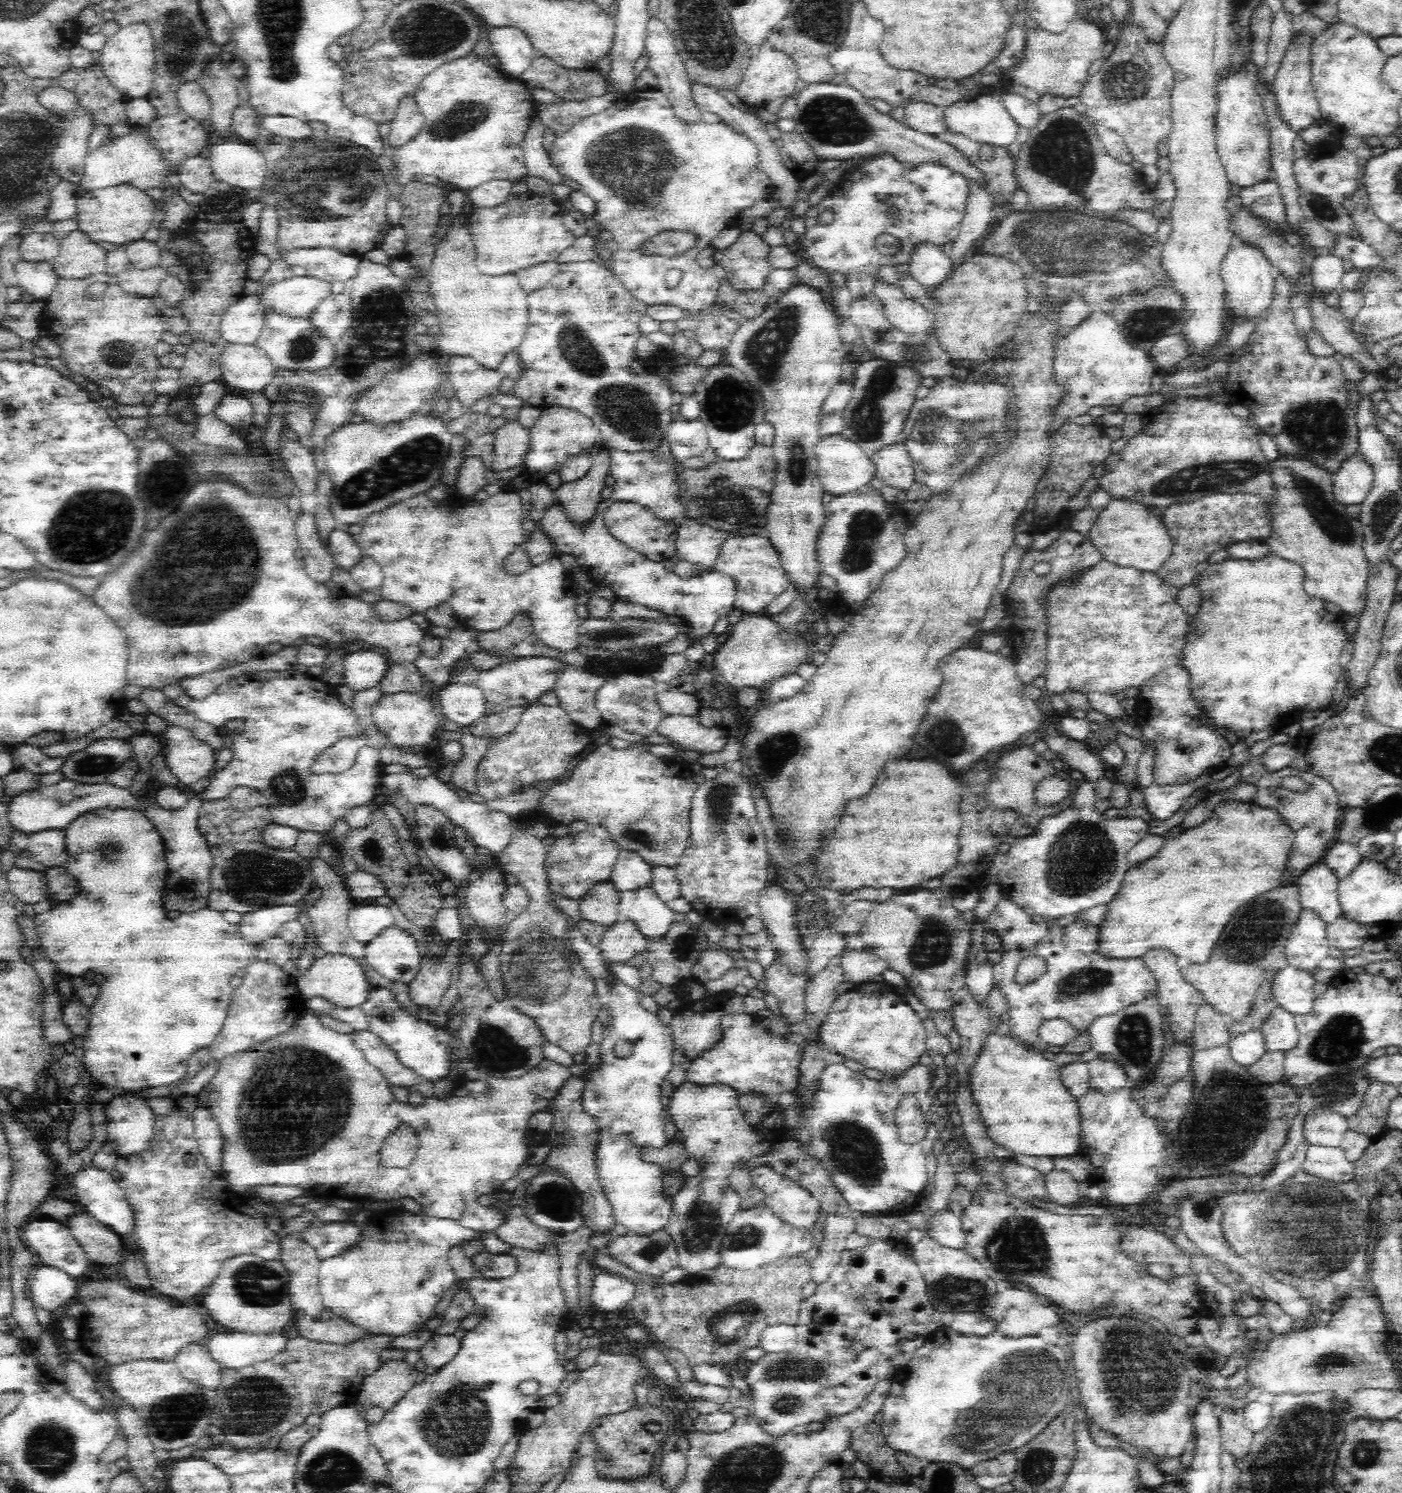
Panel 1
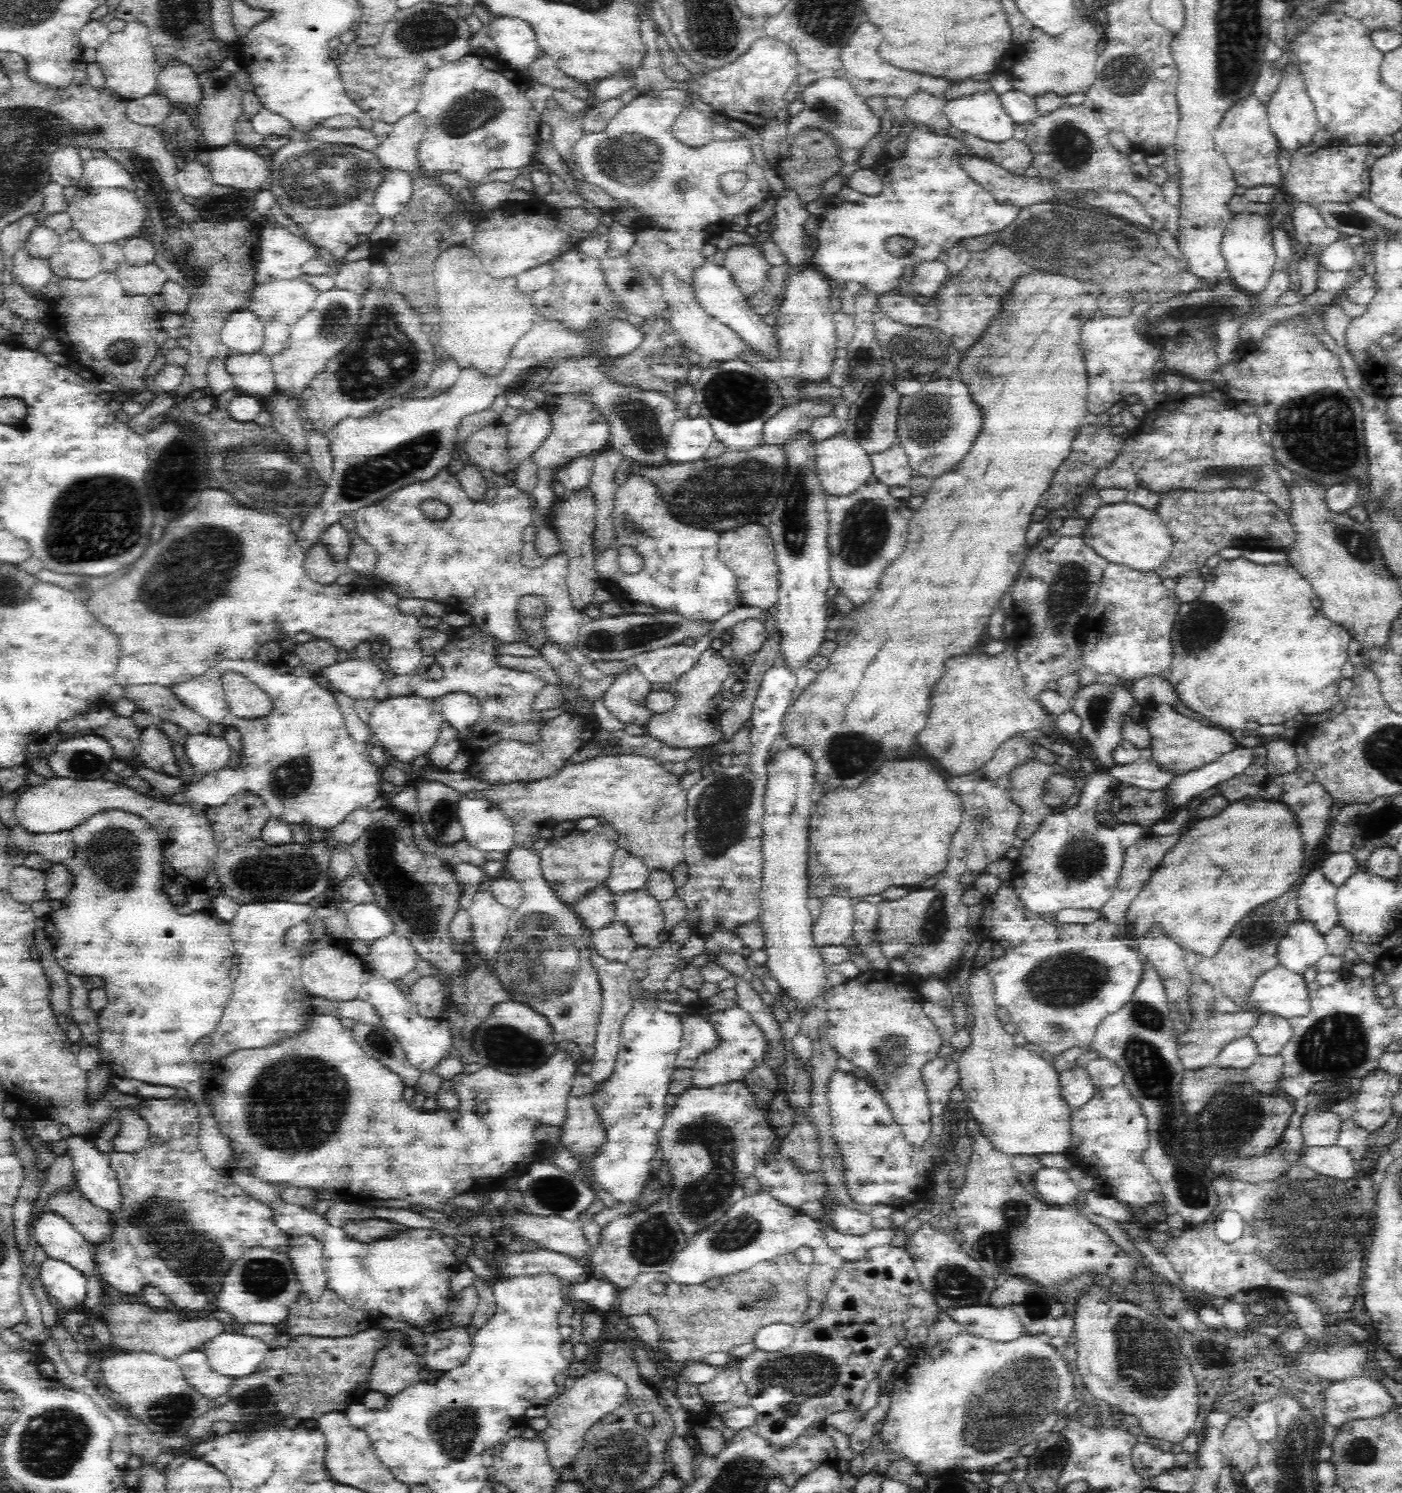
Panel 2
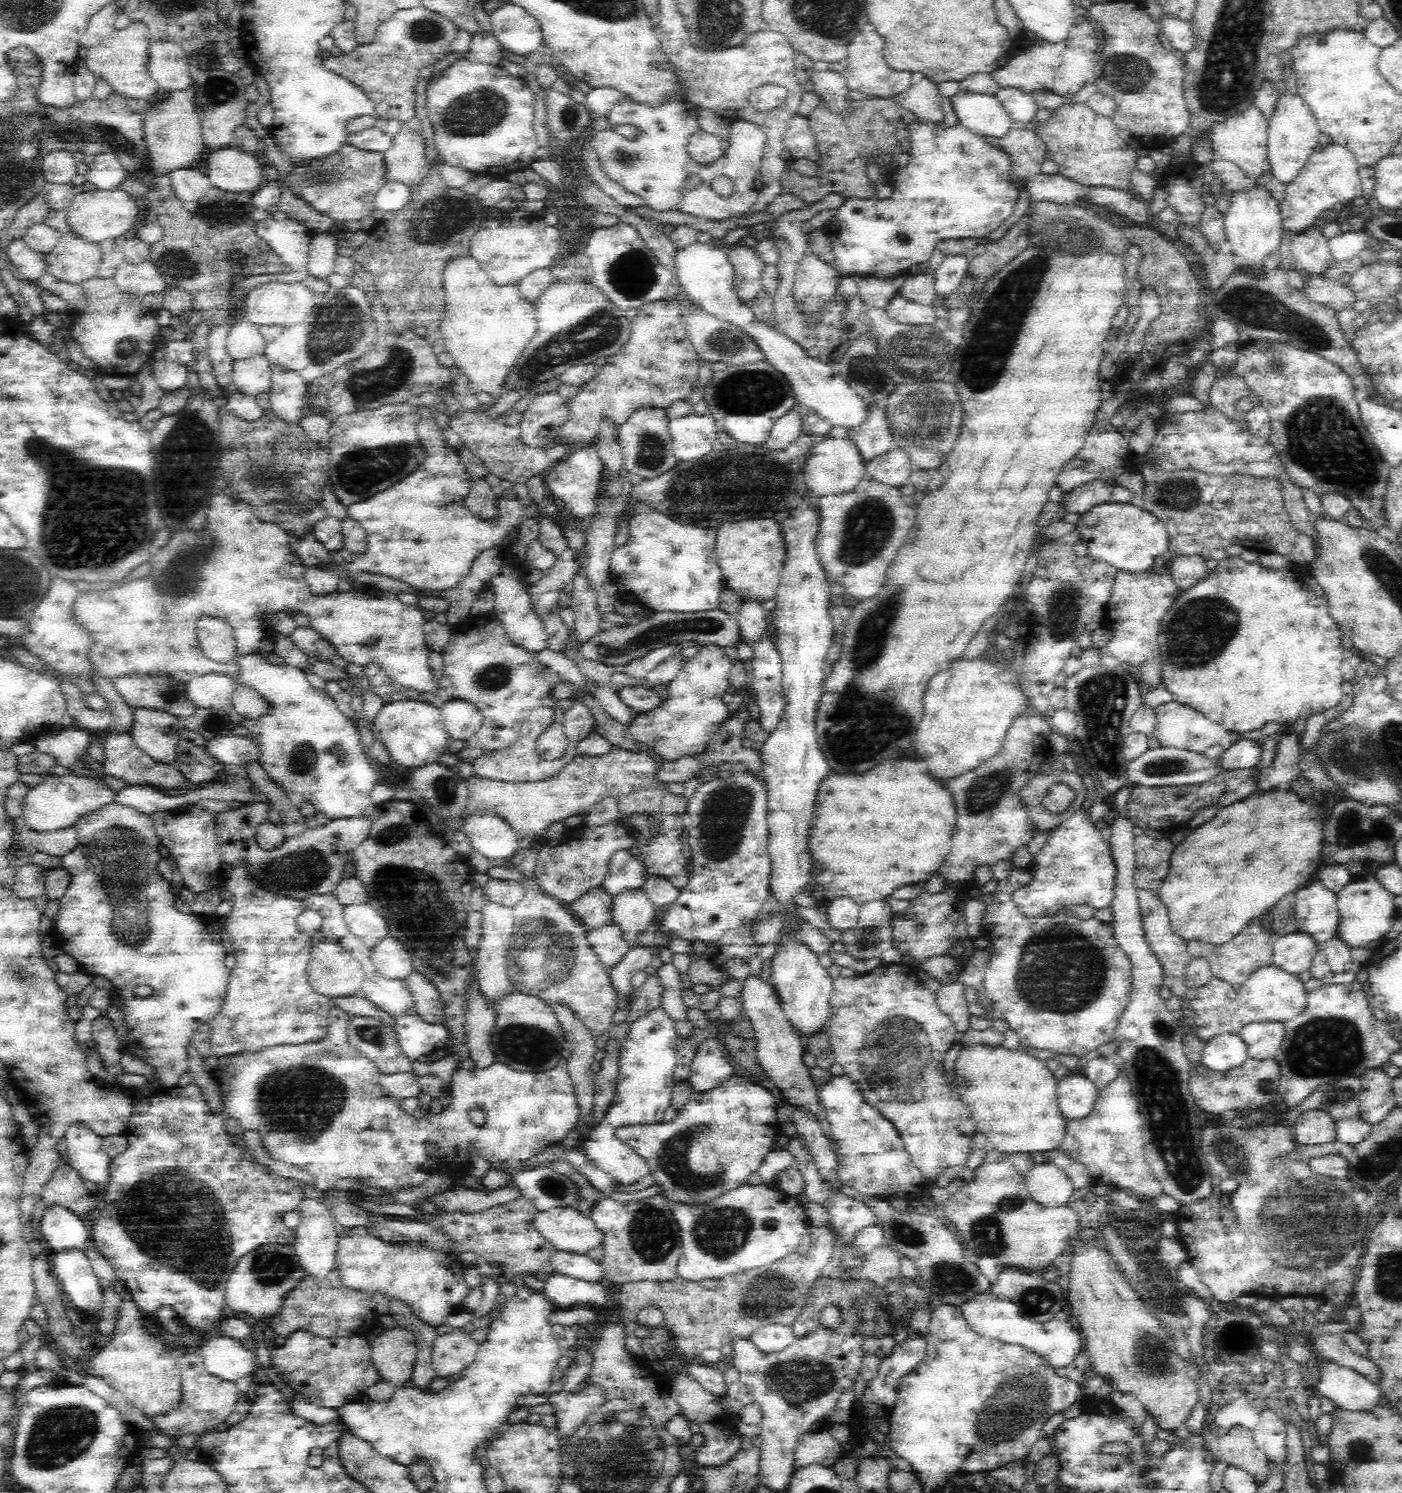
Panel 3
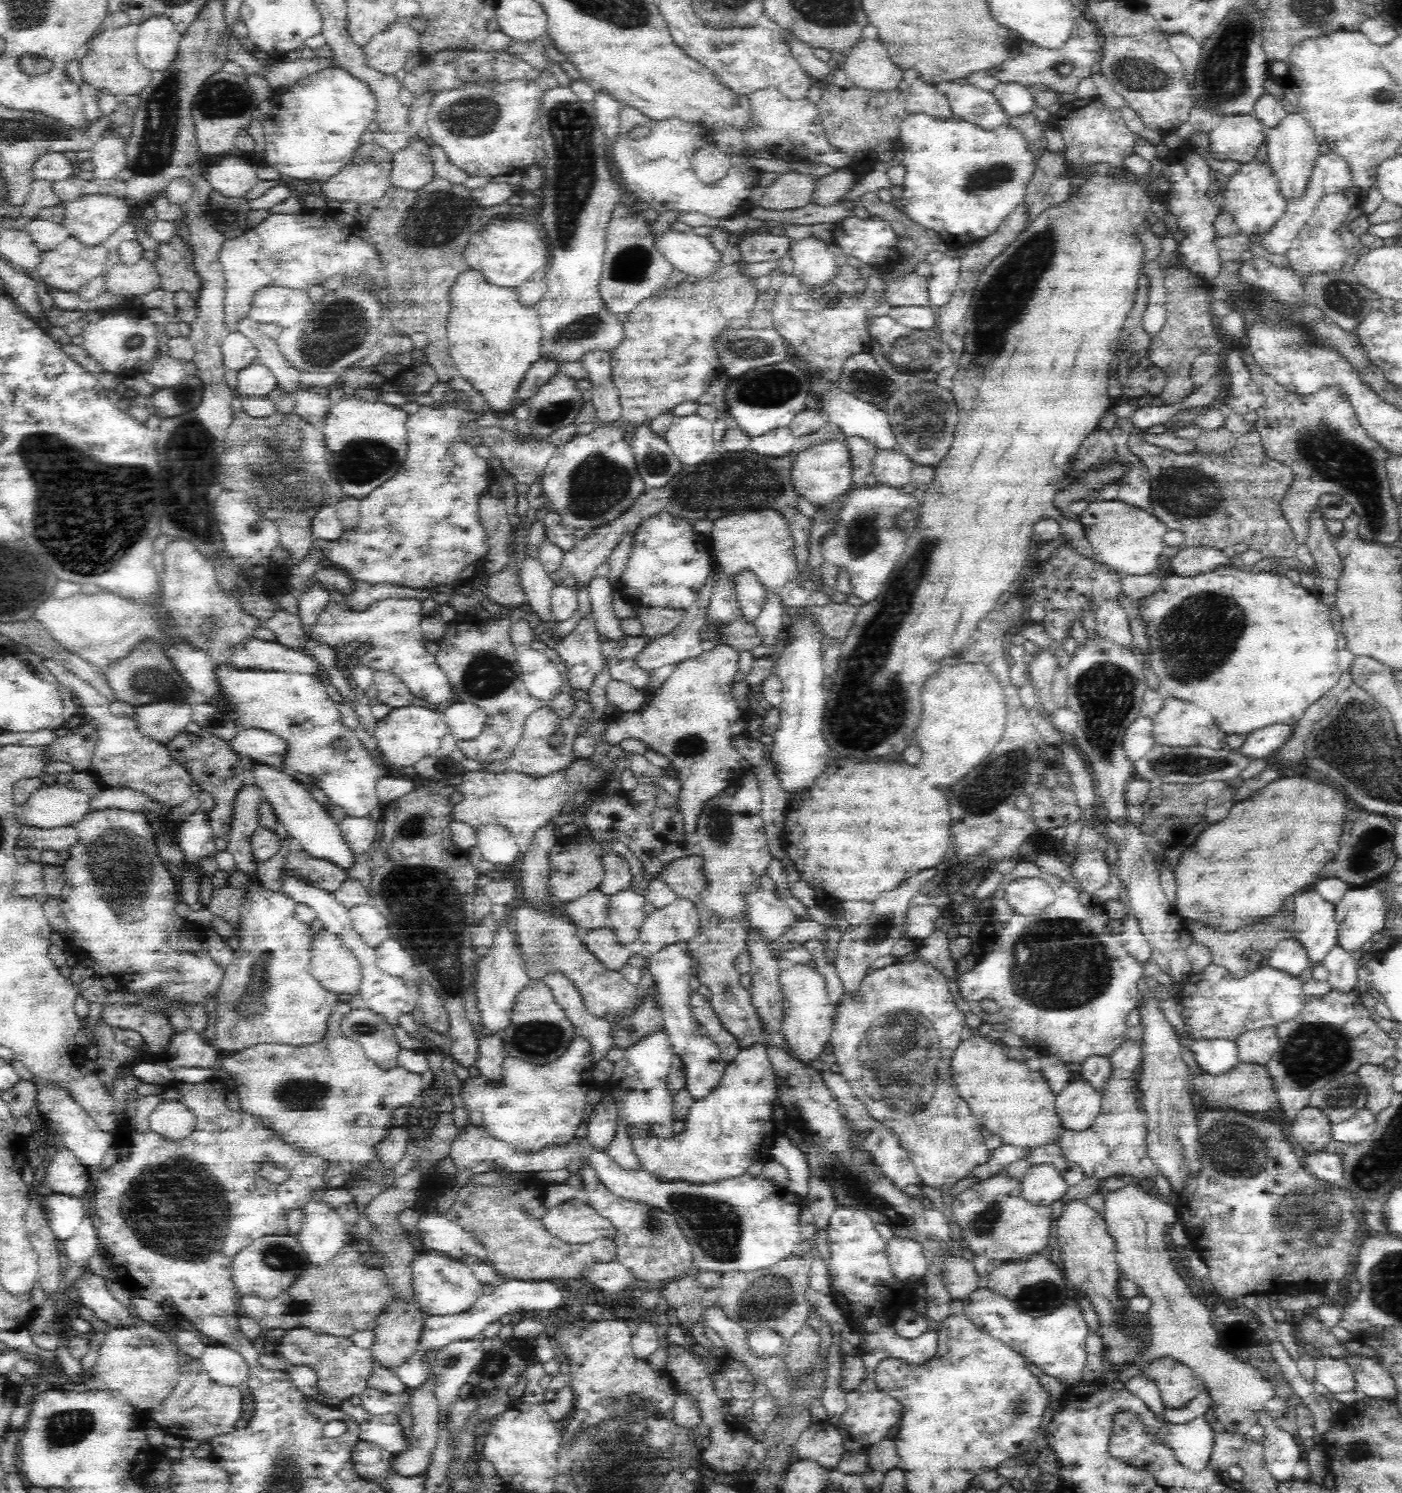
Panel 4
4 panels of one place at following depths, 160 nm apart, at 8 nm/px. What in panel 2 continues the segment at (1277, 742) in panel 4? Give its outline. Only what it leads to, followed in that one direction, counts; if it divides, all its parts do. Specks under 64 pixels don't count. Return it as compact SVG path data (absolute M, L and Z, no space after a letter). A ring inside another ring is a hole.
M1238 745L1218 760L1181 774L1166 788L1170 807L1185 809L1191 800L1209 788L1244 772L1254 762L1254 758L1253 748Z

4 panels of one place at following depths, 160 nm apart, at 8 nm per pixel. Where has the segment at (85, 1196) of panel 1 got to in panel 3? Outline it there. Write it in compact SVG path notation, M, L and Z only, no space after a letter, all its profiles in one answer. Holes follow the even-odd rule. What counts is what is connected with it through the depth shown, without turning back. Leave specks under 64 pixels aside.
M82 1122L70 1123L65 1130L67 1160L84 1180L96 1184L99 1194L105 1191L111 1158L103 1150L102 1136Z

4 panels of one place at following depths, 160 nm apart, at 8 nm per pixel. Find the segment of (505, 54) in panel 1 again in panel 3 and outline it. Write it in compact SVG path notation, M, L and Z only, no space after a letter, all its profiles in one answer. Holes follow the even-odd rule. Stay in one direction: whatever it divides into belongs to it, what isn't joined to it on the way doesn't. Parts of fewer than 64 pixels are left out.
M506 2L490 18L492 33L508 57L544 49L540 22L524 7Z

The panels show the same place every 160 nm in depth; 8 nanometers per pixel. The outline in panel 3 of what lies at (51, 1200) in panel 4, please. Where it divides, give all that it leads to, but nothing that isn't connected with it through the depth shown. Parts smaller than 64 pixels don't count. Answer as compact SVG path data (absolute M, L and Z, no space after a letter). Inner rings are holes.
M55 1204L46 1207L40 1222L44 1245L53 1254L65 1248L82 1247L87 1250L90 1224L82 1220L70 1207Z

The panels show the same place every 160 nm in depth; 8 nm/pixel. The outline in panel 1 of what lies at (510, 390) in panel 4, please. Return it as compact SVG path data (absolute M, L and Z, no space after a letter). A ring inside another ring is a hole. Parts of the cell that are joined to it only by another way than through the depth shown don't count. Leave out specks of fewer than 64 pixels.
M447 214L452 225L438 245L435 251L434 262L431 262L432 274L430 274L430 293L433 294L436 308L438 308L438 326L440 327L437 339L437 354L451 356L472 357L478 364L488 370L496 370L508 352L518 349L524 340L527 326L529 325L529 294L522 290L518 284L517 274L504 274L504 278L488 278L480 274L476 266L474 256L474 244L472 235L464 221L458 221L459 215Z

